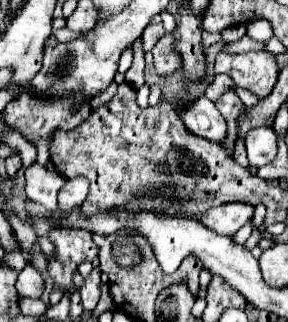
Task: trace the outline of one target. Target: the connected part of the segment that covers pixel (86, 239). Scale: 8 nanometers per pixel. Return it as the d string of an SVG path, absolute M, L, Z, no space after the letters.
M52 229L50 241L56 245L56 257L48 261L48 273L60 289L74 293L72 275L76 273L76 265L92 261L98 255L92 233L82 229Z

